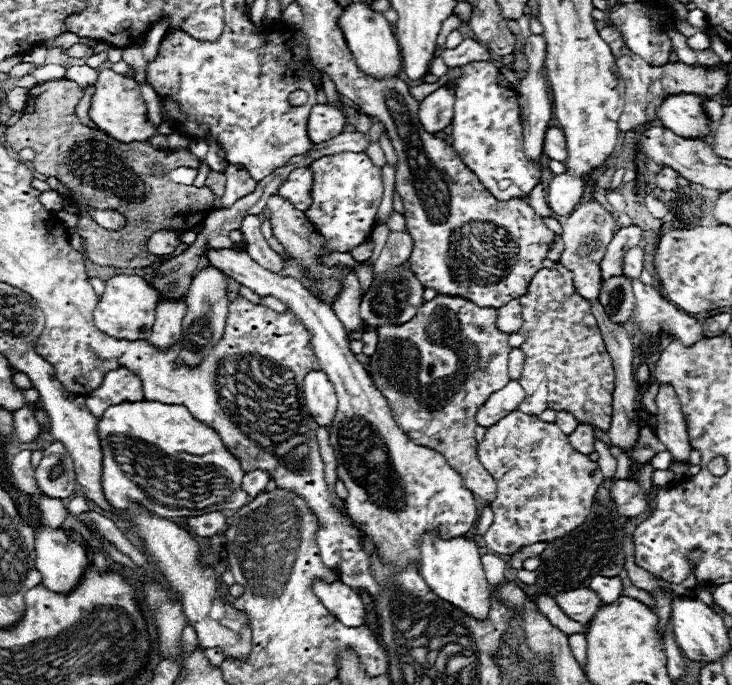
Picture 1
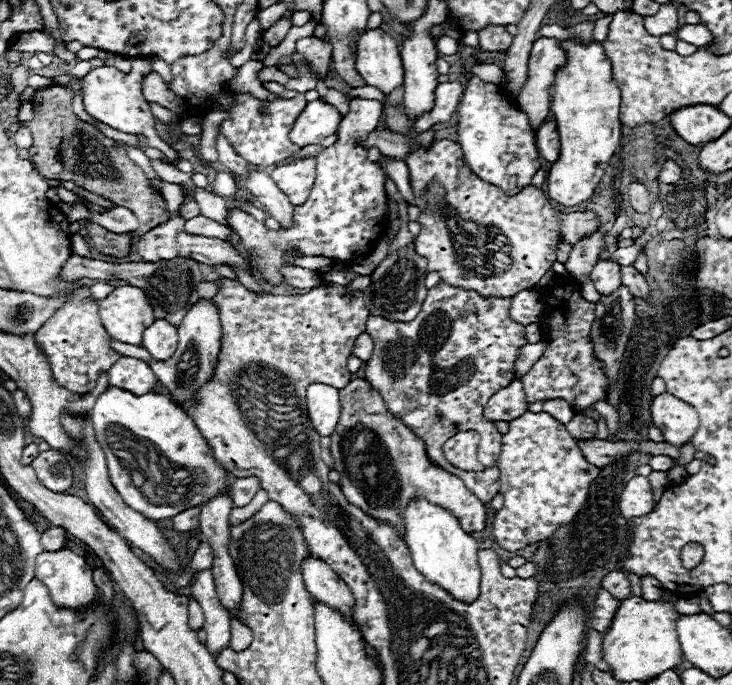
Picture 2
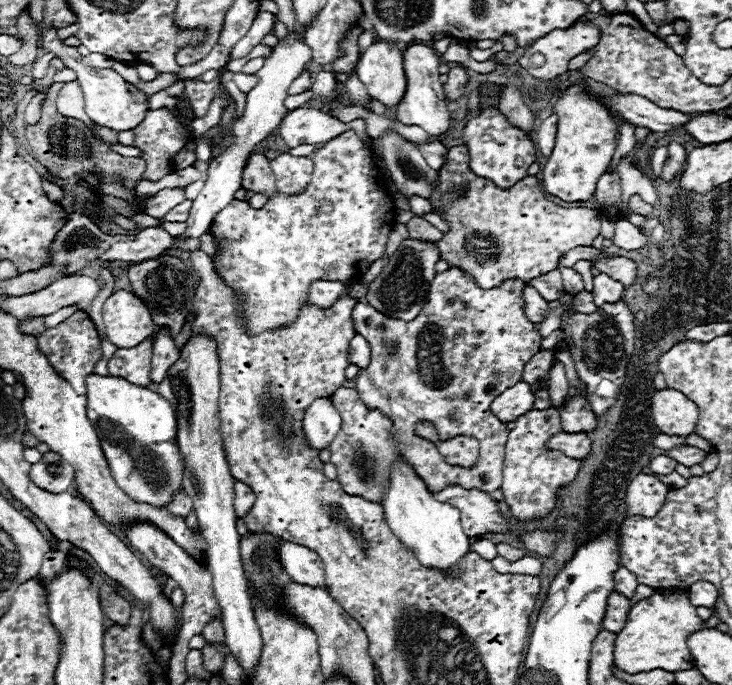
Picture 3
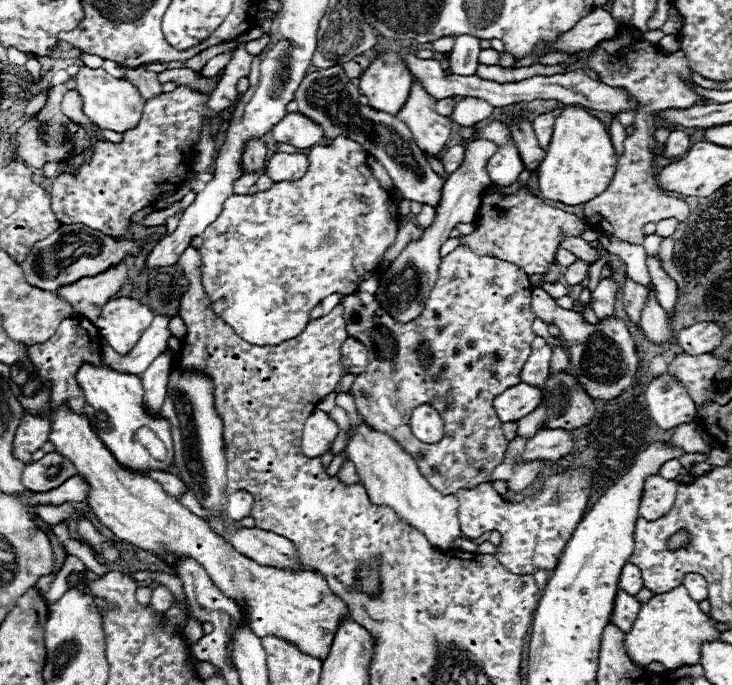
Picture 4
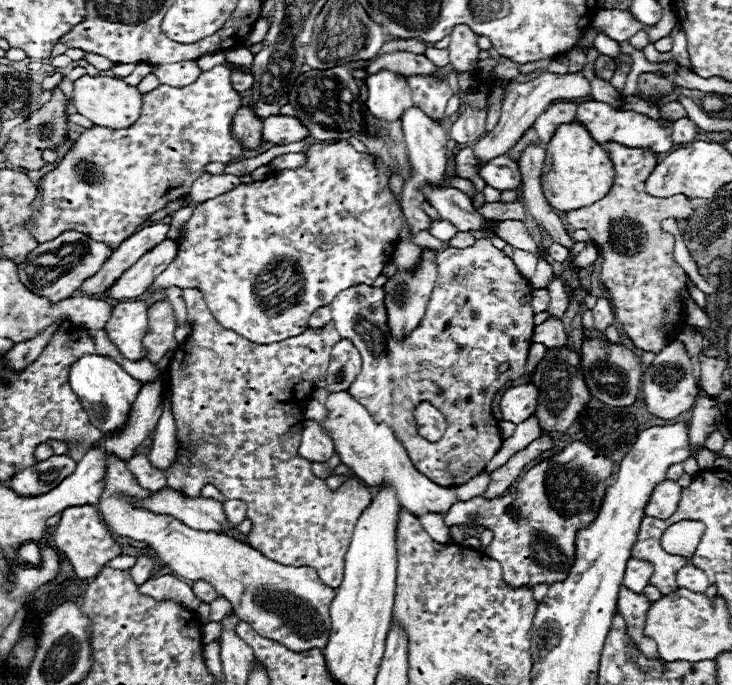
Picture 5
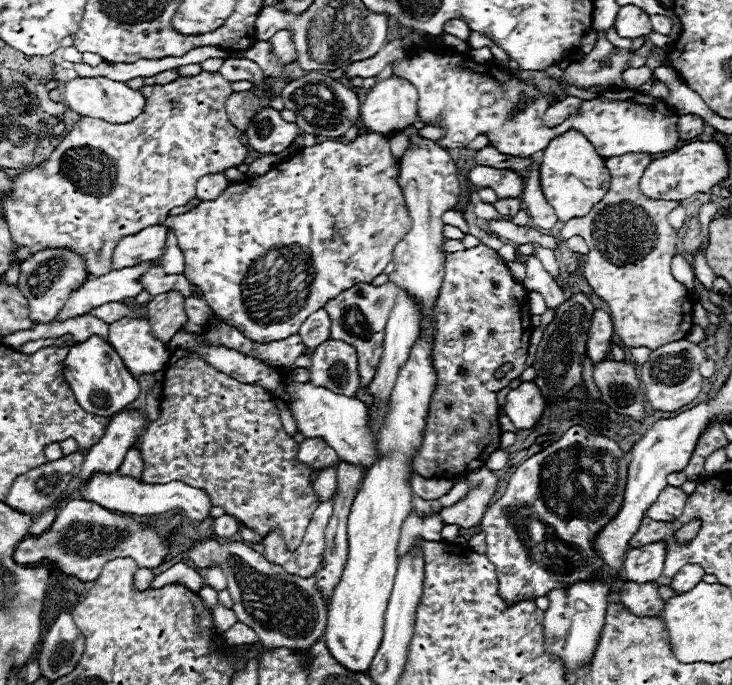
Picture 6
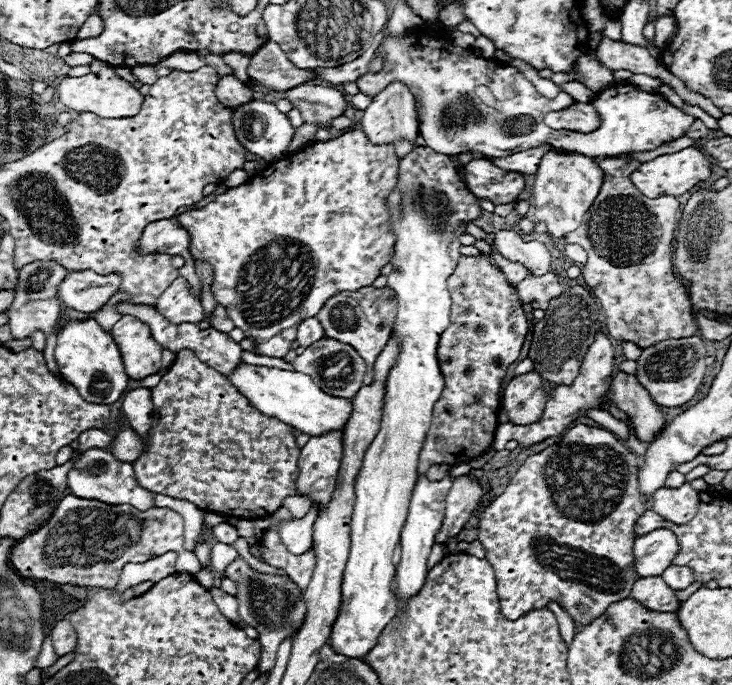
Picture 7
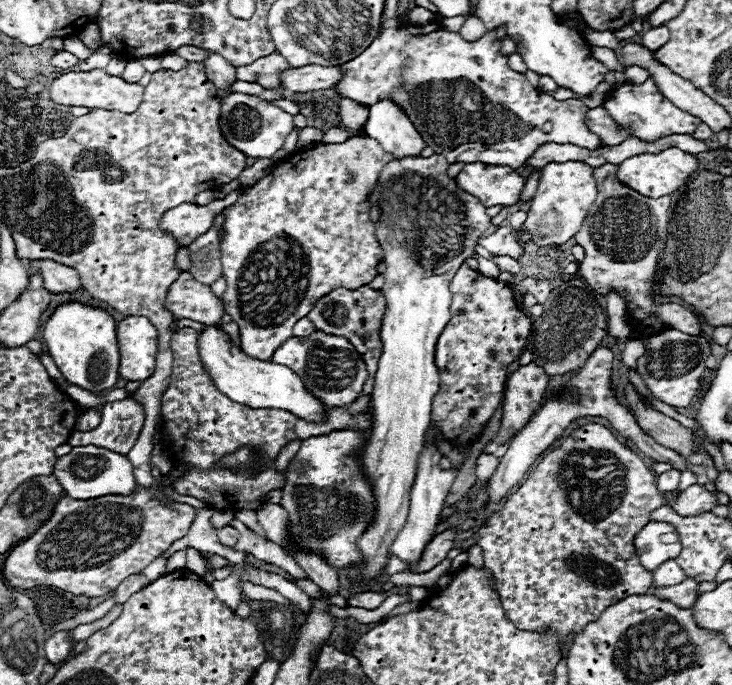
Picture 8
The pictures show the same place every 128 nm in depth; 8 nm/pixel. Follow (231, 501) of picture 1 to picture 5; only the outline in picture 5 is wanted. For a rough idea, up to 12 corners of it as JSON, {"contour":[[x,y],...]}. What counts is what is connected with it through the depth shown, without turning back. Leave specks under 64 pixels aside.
{"contour":[[86,354],[70,386],[90,422],[114,434],[140,382],[108,356]]}

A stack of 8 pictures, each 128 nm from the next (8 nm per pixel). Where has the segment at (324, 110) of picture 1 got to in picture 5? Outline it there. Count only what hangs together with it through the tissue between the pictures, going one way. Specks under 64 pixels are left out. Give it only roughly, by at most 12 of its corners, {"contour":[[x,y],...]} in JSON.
{"contour":[[268,116],[262,138],[284,144],[306,140],[308,128],[292,116]]}

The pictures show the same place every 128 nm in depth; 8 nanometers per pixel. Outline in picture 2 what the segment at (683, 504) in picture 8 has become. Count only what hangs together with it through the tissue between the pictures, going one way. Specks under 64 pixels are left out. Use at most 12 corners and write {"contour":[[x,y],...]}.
{"contour":[[630,478],[618,506],[626,520],[652,512],[648,478]]}

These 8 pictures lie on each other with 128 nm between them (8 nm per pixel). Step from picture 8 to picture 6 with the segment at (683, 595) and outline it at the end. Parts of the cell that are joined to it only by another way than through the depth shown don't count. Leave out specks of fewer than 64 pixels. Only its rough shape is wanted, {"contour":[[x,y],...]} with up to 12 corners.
{"contour":[[626,582],[618,592],[634,616],[658,616],[658,584]]}

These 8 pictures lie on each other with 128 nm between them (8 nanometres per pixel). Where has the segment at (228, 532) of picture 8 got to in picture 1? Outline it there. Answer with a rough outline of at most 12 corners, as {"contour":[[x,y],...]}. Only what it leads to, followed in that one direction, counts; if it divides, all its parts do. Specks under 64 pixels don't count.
{"contour":[[266,470],[244,474],[242,488],[250,498],[264,492],[270,474]]}

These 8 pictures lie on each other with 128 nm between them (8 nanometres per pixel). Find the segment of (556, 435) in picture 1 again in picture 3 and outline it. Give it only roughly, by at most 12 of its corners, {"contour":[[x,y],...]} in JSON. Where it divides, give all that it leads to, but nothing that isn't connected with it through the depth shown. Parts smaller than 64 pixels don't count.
{"contour":[[554,408],[530,410],[506,442],[504,502],[518,522],[546,518],[582,462],[546,442]]}

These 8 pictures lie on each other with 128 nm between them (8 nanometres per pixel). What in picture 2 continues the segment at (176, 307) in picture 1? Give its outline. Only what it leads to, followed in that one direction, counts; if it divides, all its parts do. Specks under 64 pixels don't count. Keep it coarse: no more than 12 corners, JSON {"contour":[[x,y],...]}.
{"contour":[[164,318],[144,332],[140,346],[154,360],[168,360],[178,328]]}

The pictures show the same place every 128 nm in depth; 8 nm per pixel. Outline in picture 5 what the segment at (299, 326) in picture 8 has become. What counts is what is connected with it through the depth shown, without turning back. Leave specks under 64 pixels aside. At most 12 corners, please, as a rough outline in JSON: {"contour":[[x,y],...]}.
{"contour":[[322,306],[308,320],[310,328],[330,322],[330,306]]}

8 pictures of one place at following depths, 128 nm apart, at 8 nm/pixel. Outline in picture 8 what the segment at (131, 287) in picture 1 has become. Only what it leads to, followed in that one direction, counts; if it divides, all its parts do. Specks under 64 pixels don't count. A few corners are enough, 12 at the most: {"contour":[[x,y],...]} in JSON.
{"contour":[[146,316],[116,326],[120,378],[156,370],[158,332]]}

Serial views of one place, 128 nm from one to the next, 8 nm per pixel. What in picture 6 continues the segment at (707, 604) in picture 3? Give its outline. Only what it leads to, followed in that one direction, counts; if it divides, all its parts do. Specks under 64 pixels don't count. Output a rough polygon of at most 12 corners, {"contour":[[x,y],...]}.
{"contour":[[686,564],[672,578],[672,588],[682,594],[698,586],[704,570]]}

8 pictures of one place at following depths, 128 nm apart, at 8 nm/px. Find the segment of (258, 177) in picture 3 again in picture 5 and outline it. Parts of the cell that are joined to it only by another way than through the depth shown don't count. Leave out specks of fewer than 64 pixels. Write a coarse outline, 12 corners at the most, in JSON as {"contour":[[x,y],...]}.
{"contour":[[250,106],[238,108],[232,132],[244,150],[262,144],[262,122]]}

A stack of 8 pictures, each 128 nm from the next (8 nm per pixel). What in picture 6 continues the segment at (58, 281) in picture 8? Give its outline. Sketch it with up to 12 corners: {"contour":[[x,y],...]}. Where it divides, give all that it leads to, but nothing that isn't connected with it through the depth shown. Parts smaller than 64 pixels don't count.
{"contour":[[158,260],[108,272],[74,290],[54,320],[142,292],[140,276]]}

